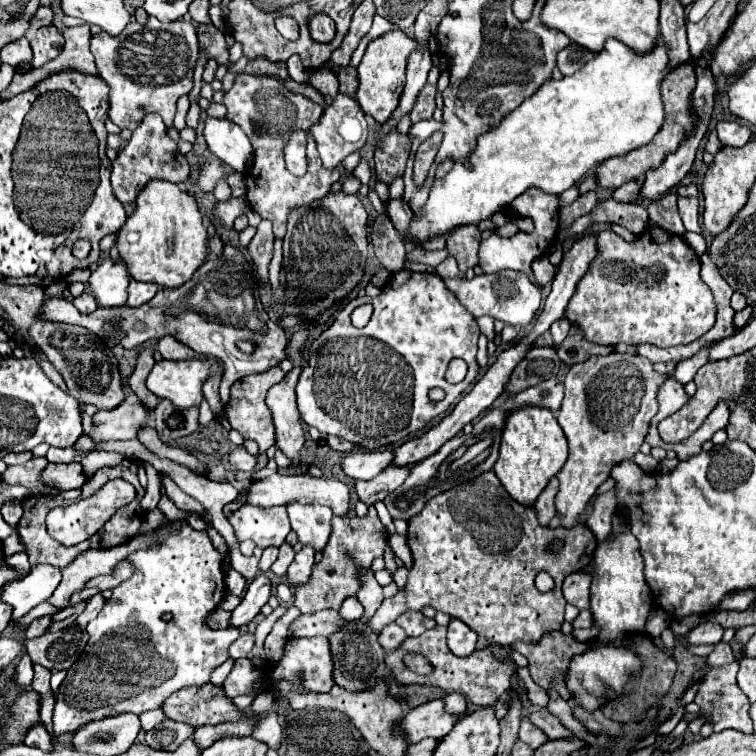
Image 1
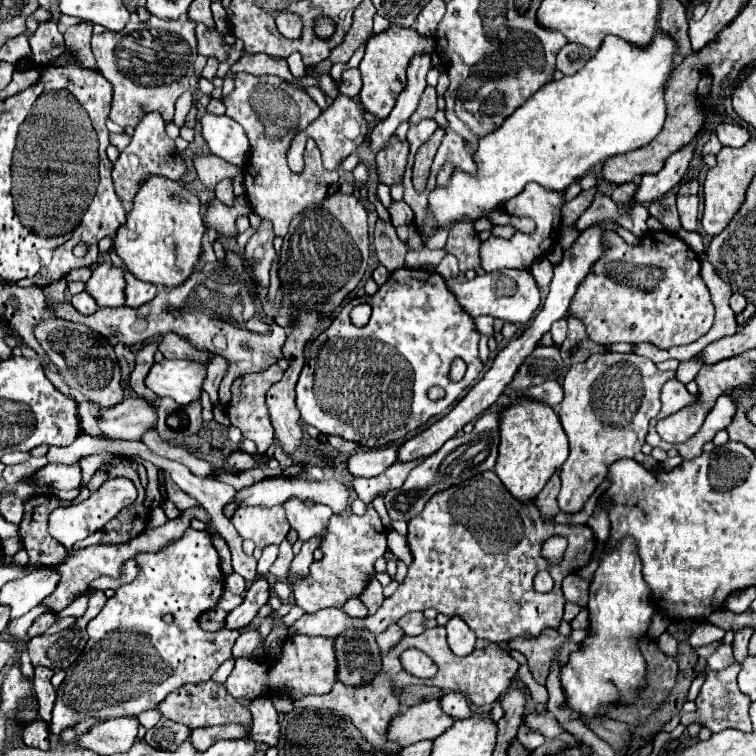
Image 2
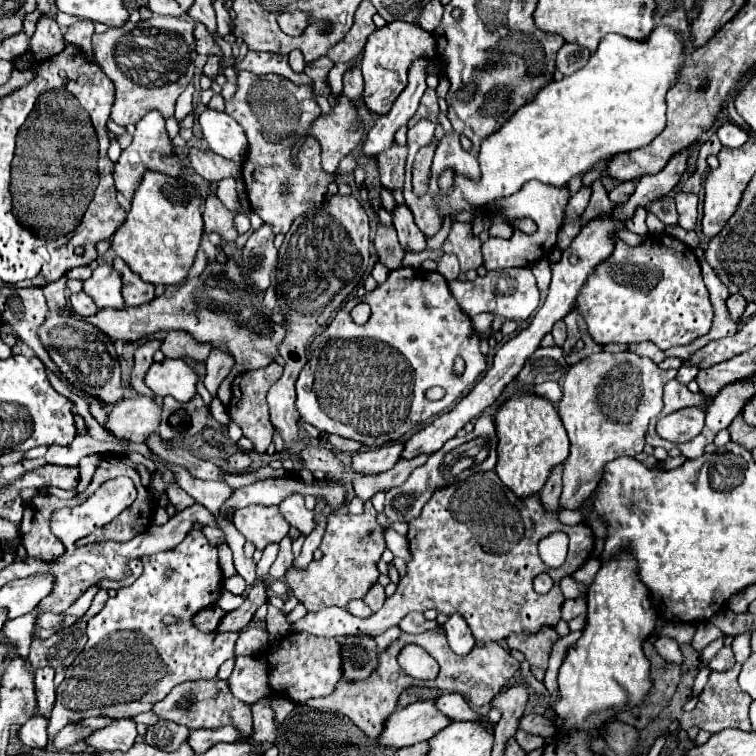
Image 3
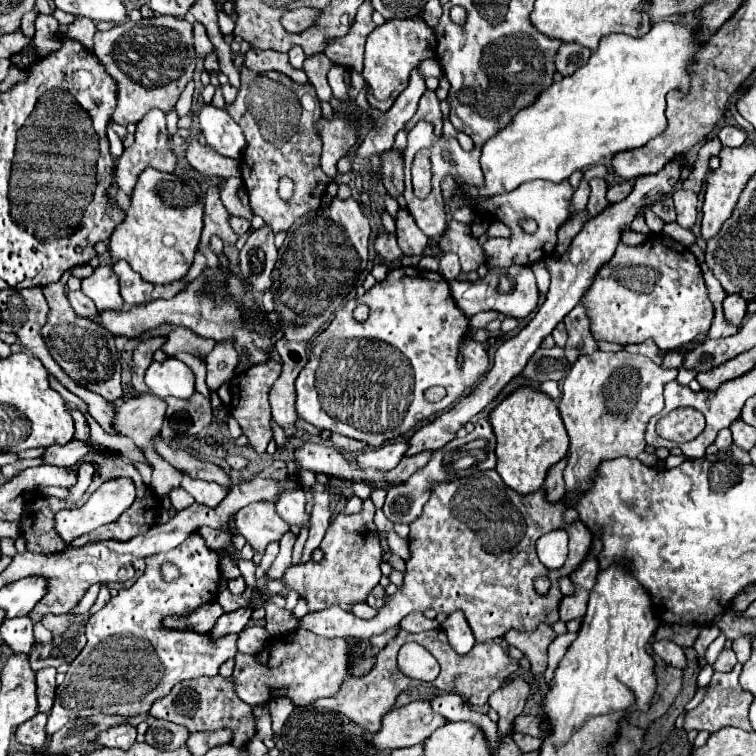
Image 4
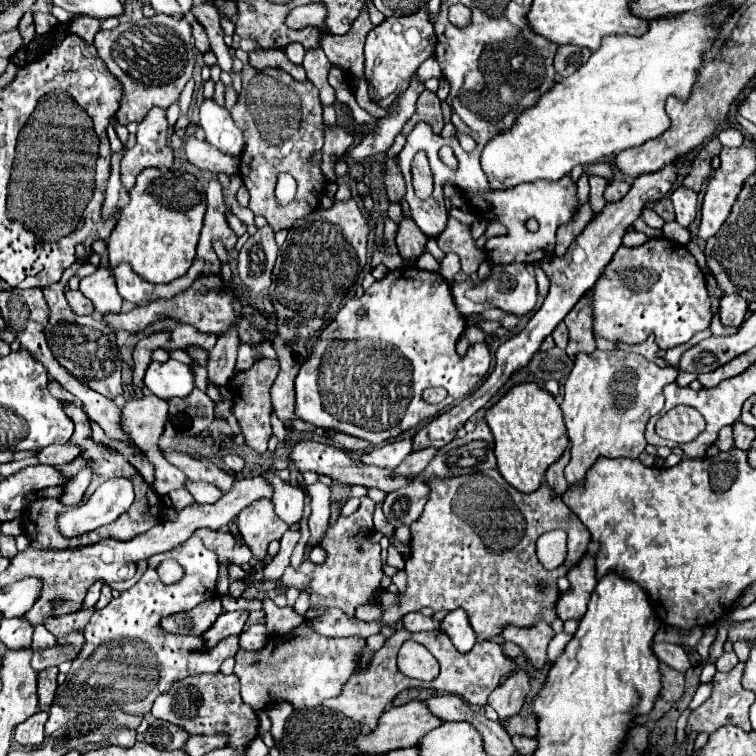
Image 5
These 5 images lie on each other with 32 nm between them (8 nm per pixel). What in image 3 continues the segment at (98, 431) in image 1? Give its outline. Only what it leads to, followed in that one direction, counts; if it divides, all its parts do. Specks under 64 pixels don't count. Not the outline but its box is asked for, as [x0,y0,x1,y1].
[102,396,160,442]

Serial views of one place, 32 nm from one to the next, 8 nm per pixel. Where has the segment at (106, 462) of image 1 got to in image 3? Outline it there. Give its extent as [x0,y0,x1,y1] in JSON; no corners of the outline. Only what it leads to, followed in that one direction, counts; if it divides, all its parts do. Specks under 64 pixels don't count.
[78,456,98,492]

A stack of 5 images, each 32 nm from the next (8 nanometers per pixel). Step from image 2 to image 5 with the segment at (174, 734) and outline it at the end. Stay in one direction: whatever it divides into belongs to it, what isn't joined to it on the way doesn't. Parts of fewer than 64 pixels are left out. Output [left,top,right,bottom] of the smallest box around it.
[146,718,190,750]

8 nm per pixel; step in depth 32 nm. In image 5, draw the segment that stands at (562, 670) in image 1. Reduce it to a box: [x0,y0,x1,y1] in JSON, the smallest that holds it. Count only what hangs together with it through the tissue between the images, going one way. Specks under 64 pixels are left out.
[502,622,554,670]

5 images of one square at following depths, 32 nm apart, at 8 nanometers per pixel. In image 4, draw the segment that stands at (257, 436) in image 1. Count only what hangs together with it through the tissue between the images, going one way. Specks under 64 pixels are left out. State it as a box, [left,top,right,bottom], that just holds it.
[230,360,282,454]

